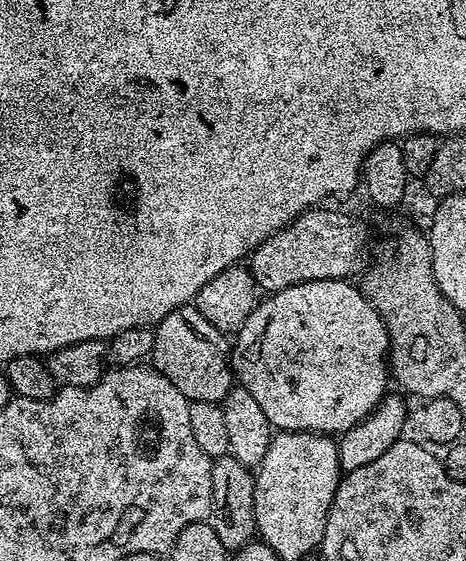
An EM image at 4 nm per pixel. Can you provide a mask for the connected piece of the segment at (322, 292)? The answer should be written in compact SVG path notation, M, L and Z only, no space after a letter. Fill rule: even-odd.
M349 280L341 281L309 281L292 287L284 287L279 293L271 293L263 296L255 304L254 309L244 319L237 333L233 334L232 344L228 349L228 360L232 370L232 377L241 388L256 399L256 404L268 415L271 426L275 430L287 433L324 433L327 435L341 435L352 428L356 422L361 421L367 413L373 410L374 406L387 396L386 381L388 382L388 348L389 341L386 335L386 328L380 319L377 311L370 306L366 297L359 288L350 286Z

